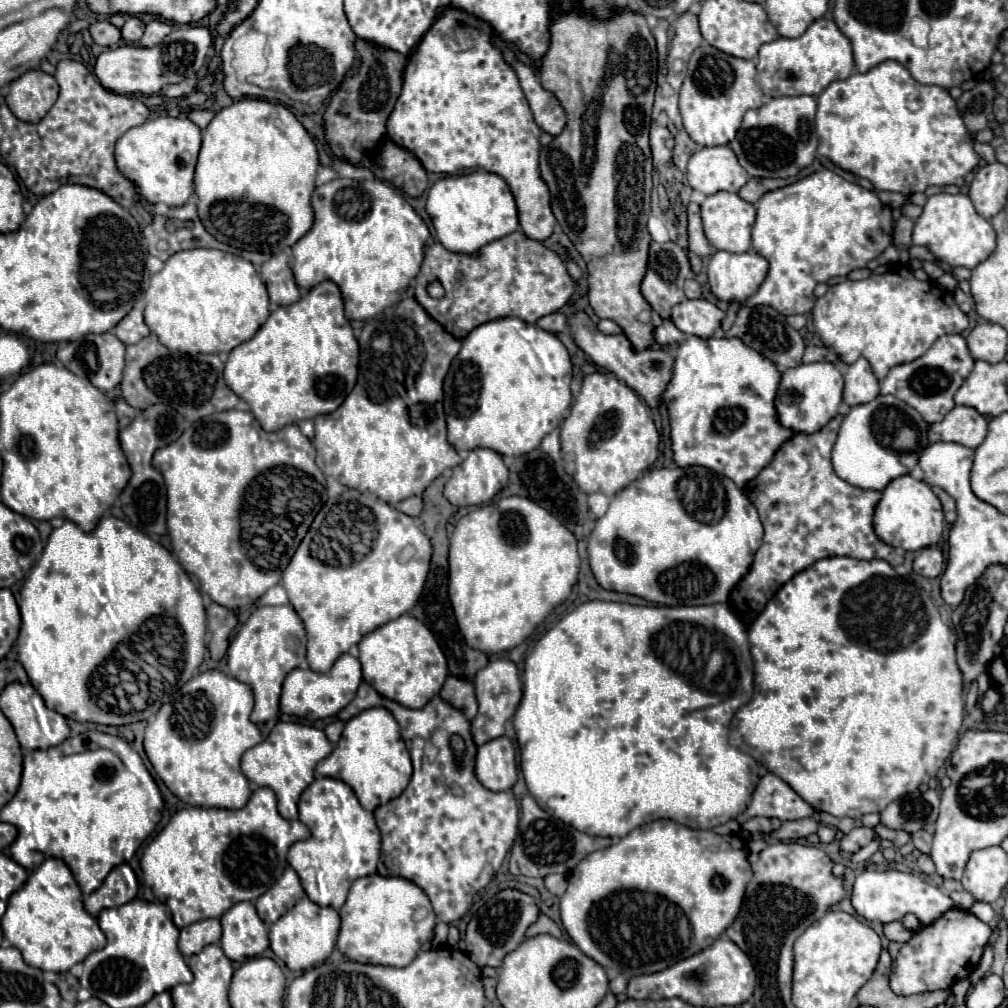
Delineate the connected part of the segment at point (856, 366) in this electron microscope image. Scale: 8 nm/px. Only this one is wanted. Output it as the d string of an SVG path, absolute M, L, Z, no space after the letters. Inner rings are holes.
M859 359L847 367L845 373L845 389L843 389L843 403L849 407L869 403L879 395L879 381L875 379L867 359Z

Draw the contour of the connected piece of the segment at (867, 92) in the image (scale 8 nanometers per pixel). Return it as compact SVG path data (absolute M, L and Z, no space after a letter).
M883 61L879 63L877 67L873 67L871 71L867 73L853 73L851 77L843 79L843 81L835 81L831 83L819 97L817 97L817 137L819 137L819 147L817 147L817 153L821 157L827 157L831 159L835 165L839 165L841 169L845 171L851 171L859 177L865 177L873 183L875 189L883 189L883 191L895 191L895 193L901 193L901 195L911 195L911 193L917 193L917 191L925 191L929 185L963 185L965 183L965 175L971 173L977 163L979 163L979 157L973 149L973 135L967 131L957 107L955 107L955 101L951 99L949 91L947 89L941 89L941 87L935 87L935 85L921 85L917 83L909 71L897 63L897 61Z

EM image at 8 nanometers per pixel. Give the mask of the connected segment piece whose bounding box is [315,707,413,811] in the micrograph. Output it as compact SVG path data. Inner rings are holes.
M373 707L347 721L337 747L315 771L317 775L345 781L355 791L361 807L375 811L379 805L385 805L405 791L413 767L395 717L383 707Z

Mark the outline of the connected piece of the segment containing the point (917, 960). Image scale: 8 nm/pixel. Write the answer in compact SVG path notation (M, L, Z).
M953 907L945 911L935 923L925 925L901 947L891 973L891 989L897 995L949 989L953 983L969 977L975 971L991 937L991 931L993 929L987 923L977 919L967 909Z

